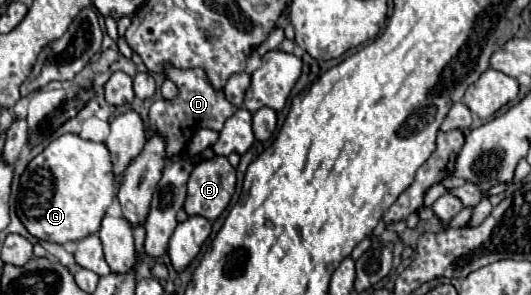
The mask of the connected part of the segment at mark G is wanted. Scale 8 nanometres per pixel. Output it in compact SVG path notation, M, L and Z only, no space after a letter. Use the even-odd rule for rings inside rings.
M64 134L50 142L46 150L38 154L24 170L20 178L16 212L34 238L66 244L70 240L78 242L90 234L96 234L114 196L116 186L108 148L76 134Z

